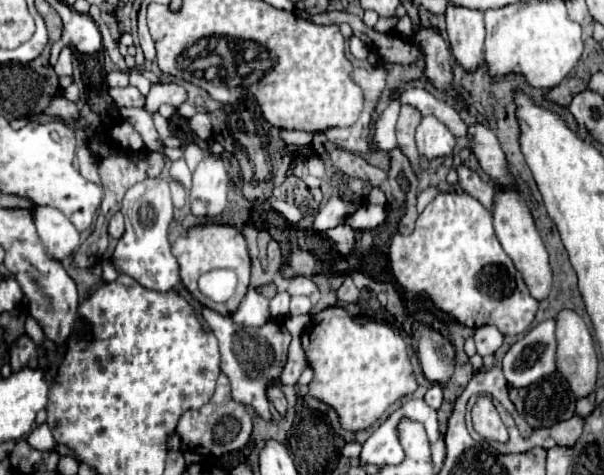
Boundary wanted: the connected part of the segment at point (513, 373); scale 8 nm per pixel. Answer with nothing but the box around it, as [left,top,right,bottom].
[503,319,555,387]

